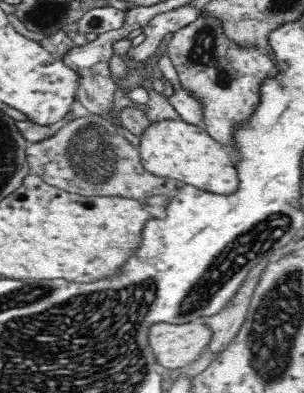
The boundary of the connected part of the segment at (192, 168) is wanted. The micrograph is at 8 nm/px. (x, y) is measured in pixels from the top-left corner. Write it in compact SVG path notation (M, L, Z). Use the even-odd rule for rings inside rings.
M182 119L150 122L140 135L138 150L144 168L155 176L175 178L179 183L189 184L201 190L223 195L233 193L238 188L238 171L236 170L232 151L211 137L204 127L191 125Z

